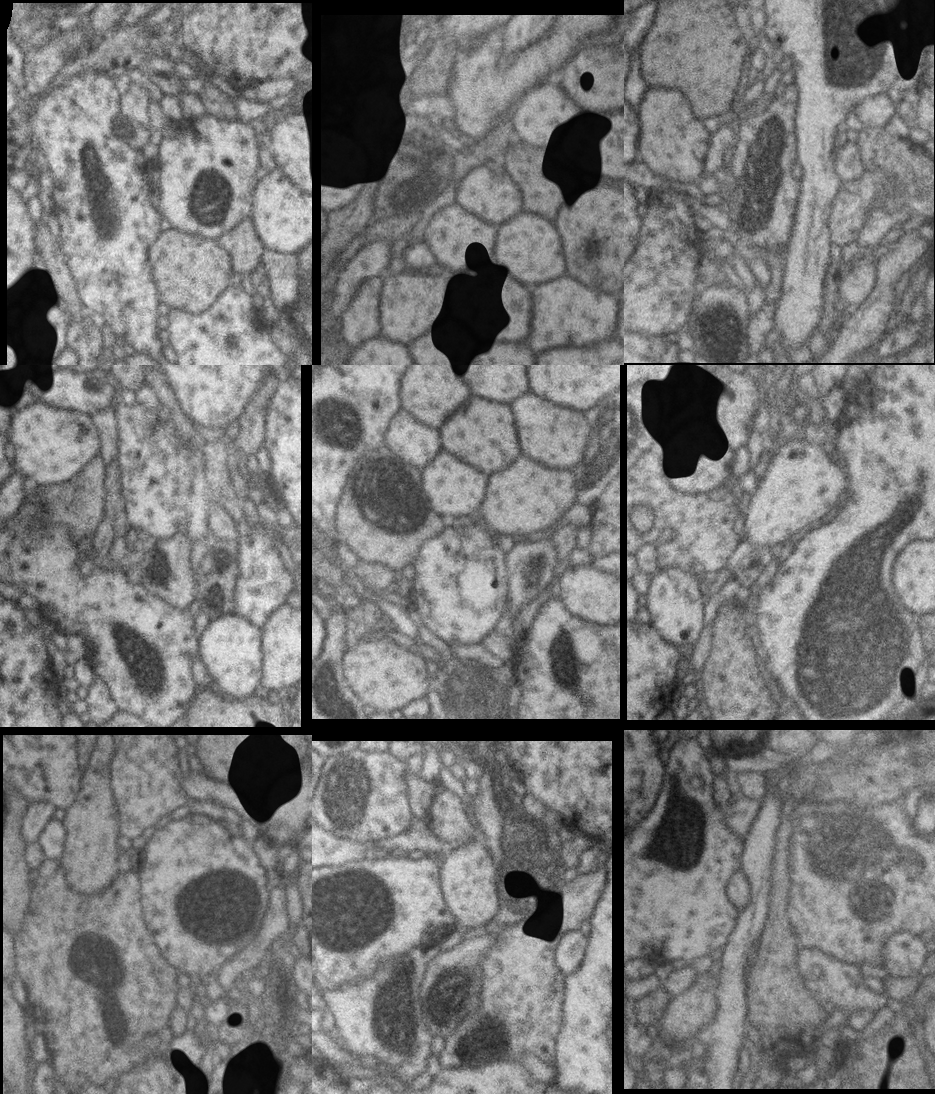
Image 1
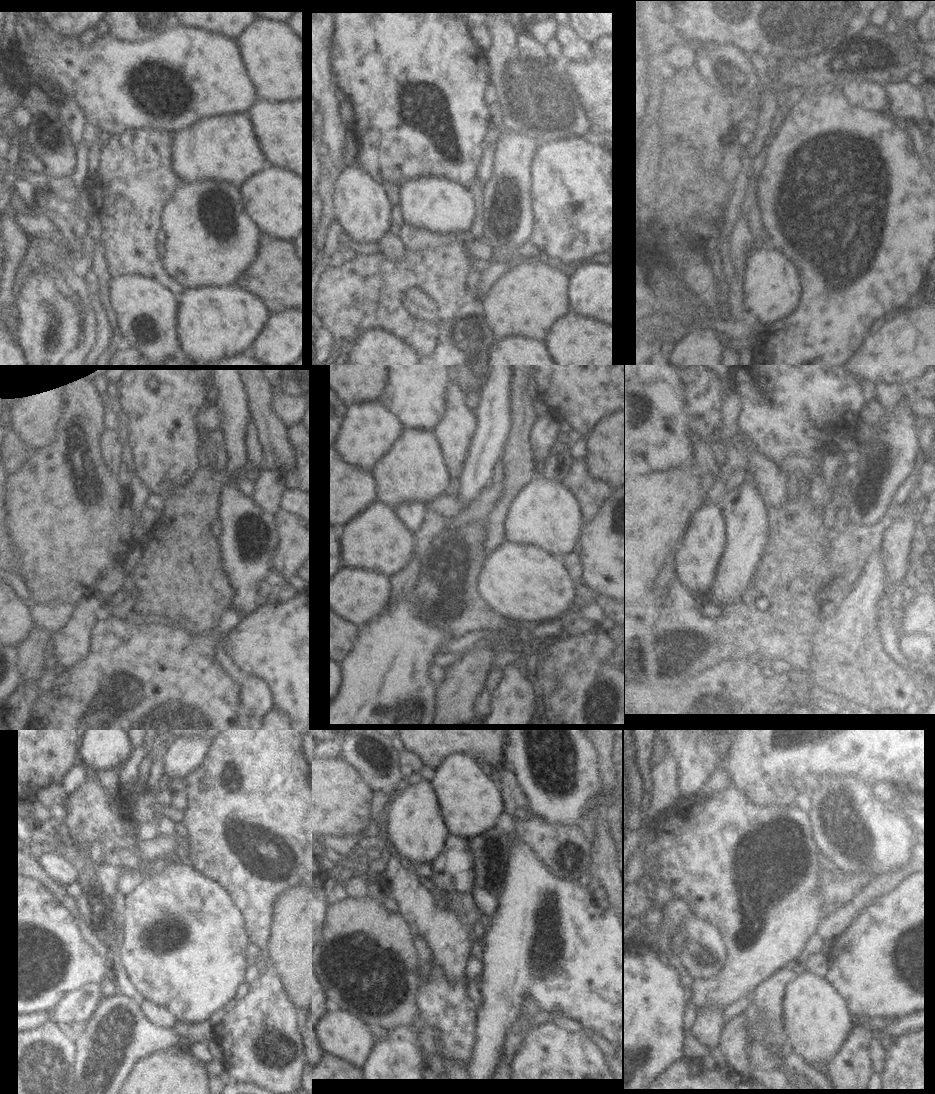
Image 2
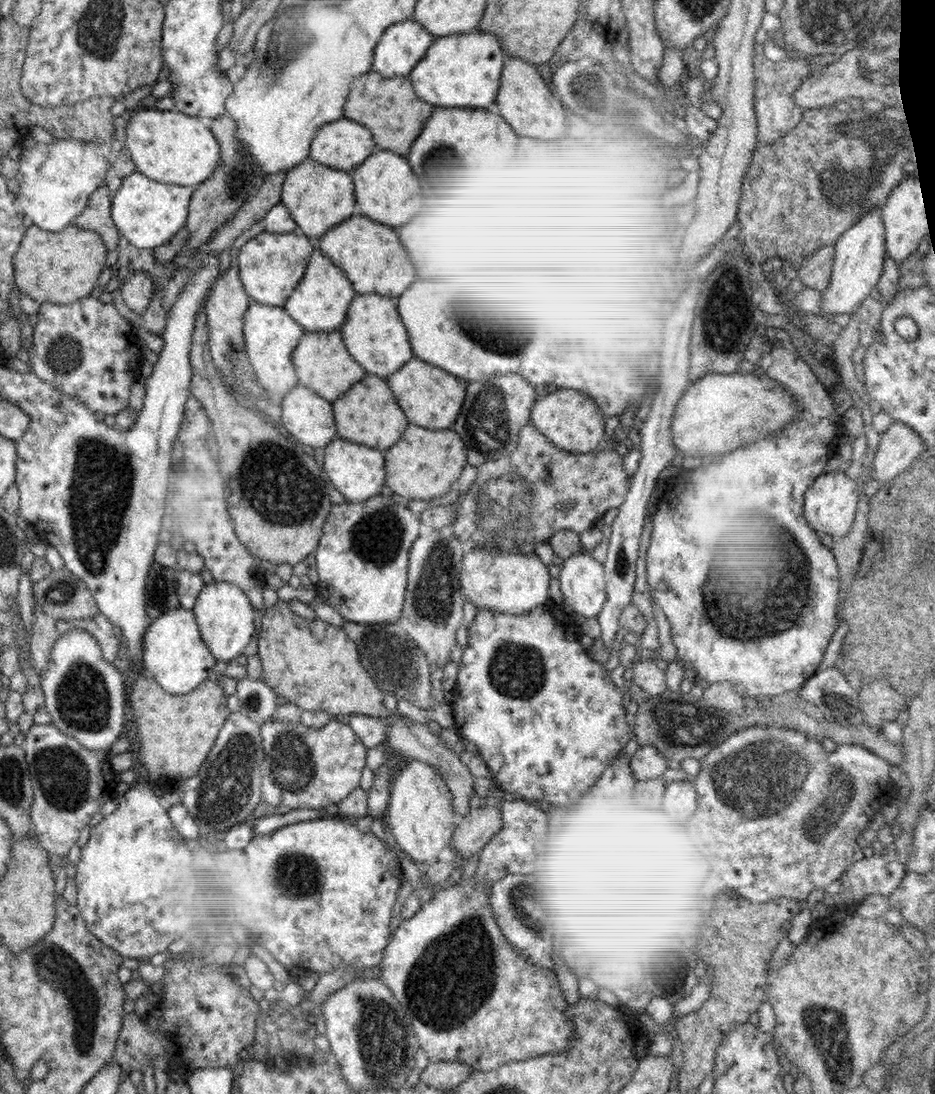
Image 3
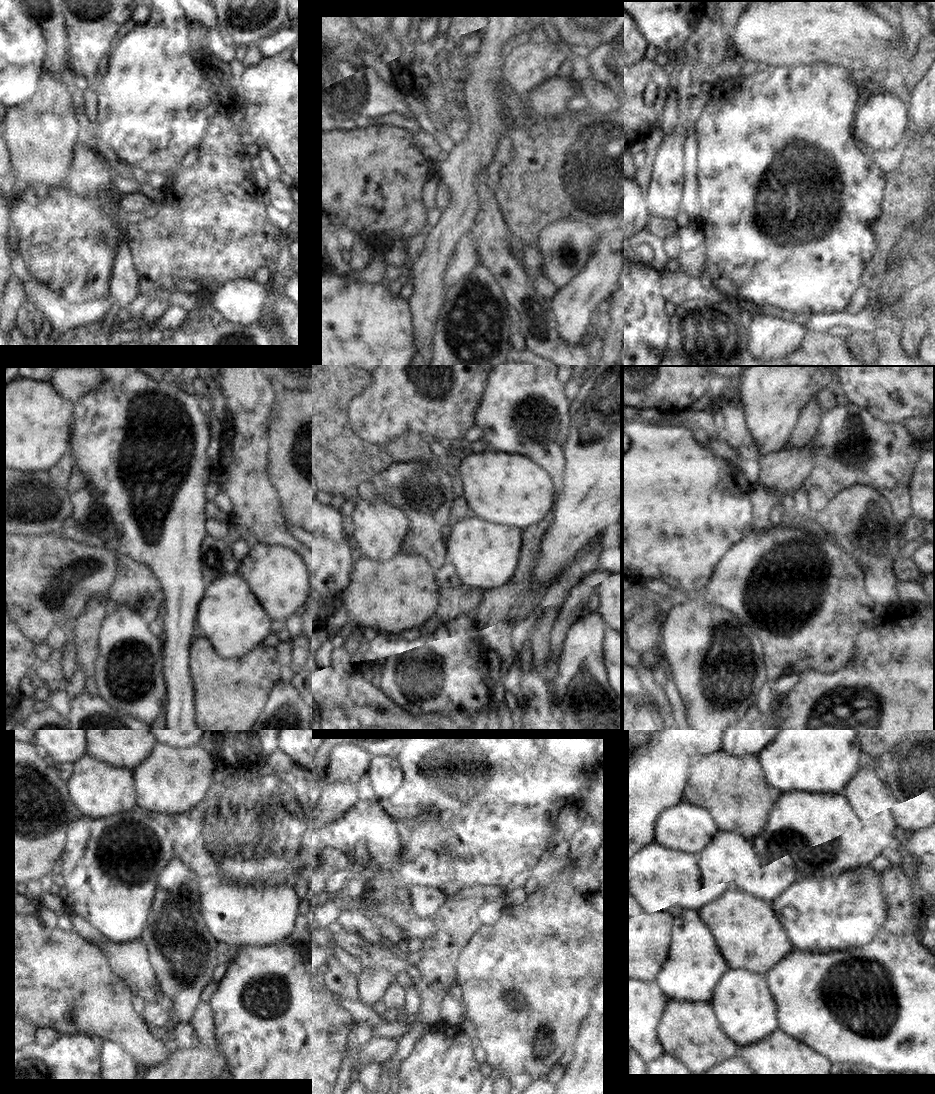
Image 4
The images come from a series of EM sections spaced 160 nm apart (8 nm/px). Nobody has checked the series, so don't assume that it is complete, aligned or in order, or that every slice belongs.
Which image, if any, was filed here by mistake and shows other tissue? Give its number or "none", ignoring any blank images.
none

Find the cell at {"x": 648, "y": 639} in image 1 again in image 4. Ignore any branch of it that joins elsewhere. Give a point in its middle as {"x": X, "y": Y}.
{"x": 297, "y": 1039}

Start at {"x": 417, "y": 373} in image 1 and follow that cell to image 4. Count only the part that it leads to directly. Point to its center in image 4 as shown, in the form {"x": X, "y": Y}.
{"x": 689, "y": 1031}

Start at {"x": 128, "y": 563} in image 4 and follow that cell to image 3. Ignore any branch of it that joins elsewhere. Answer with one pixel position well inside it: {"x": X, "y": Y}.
{"x": 105, "y": 634}

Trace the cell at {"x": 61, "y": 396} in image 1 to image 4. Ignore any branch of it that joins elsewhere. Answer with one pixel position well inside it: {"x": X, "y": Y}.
{"x": 73, "y": 383}

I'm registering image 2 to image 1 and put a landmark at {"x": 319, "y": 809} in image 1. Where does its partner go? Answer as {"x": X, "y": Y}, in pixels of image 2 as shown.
{"x": 74, "y": 1053}

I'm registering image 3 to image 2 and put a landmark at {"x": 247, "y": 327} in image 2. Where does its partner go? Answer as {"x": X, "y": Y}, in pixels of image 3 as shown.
{"x": 422, "y": 71}

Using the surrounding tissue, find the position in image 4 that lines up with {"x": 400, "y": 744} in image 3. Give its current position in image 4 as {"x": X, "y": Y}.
{"x": 138, "y": 1061}

